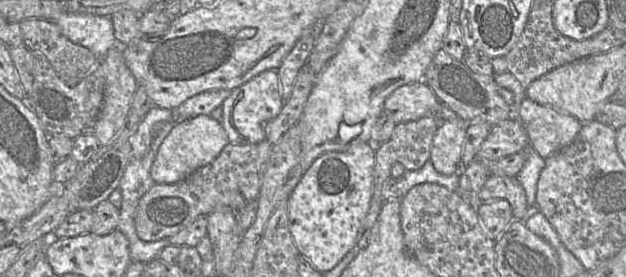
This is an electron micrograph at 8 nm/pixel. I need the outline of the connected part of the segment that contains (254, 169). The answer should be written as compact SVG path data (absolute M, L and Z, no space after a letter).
M267 139L257 144L228 143L213 162L195 170L185 179L174 184L155 183L137 204L134 214L136 234L146 242L166 239L179 233L199 216L207 216L217 207L229 206L235 198L242 197L247 203L255 201L260 192L262 176L271 147L272 144Z

